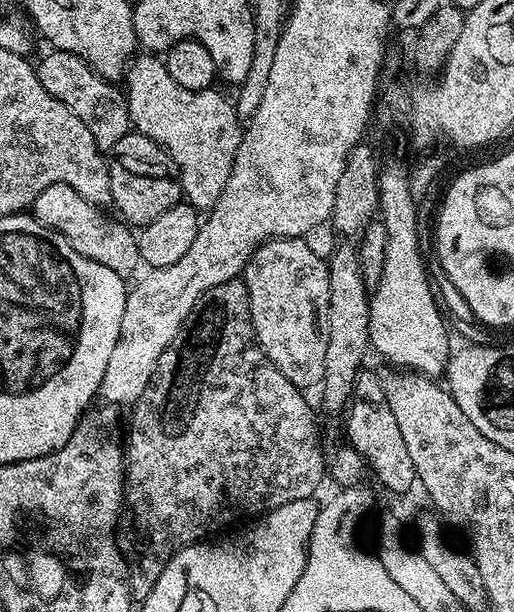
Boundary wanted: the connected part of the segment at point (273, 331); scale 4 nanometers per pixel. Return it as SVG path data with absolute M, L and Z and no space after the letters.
M285 236L267 240L248 259L242 273L242 279L248 291L250 314L252 315L252 335L255 343L265 354L268 361L275 366L294 387L309 390L315 386L323 385L326 374L326 342L328 334L325 328L325 317L328 315L330 302L330 274L328 273L328 260L320 257L308 245L304 238Z

